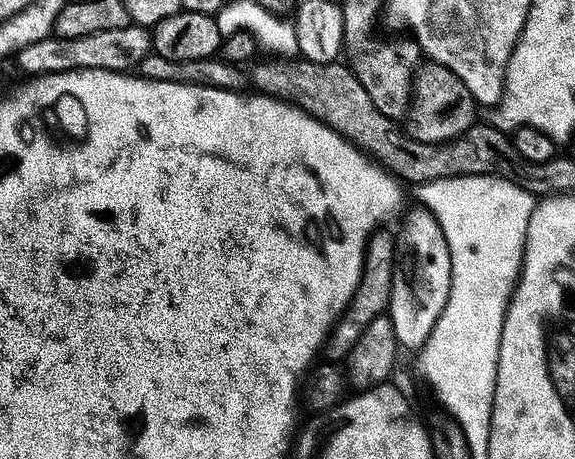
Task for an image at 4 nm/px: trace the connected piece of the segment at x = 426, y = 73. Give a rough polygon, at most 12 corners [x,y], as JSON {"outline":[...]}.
{"outline":[[443,65],[418,66],[411,138],[449,143],[478,126],[479,105]]}

